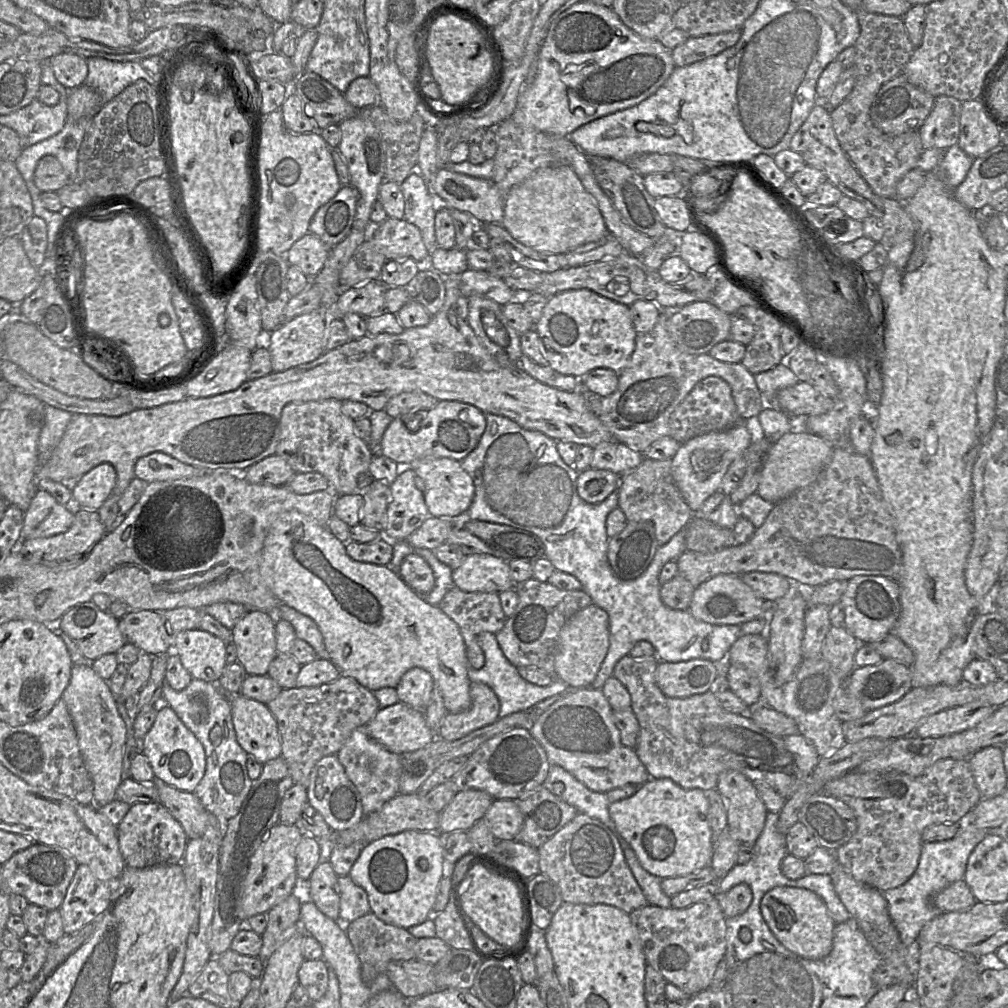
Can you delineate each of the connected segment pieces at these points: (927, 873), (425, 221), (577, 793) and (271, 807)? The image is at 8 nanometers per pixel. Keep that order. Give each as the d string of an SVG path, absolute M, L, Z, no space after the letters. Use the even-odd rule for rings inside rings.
M961 822L958 825L958 833L951 839L939 842L923 842L917 869L911 878L901 886L891 888L883 892L888 904L889 916L899 933L901 941L908 947L917 947L916 940L922 928L937 915L940 915L940 913L947 913L941 912L935 908L934 897L936 894L947 888L952 883L963 880L969 856L977 844L979 844L988 834L1005 836L1005 826L1007 826L1007 824L1002 824L996 829L986 830L979 829L968 822Z
M413 171L401 184L404 197L403 219L417 226L429 255L438 248L435 235L435 216L438 201L418 171Z
M551 765L544 786L548 787L555 782L565 785L559 796L561 800L575 807L579 813L598 819L616 833L615 823L609 815L610 802L606 793L590 790L564 768Z
M282 755L266 762L263 764L260 776L252 781L250 791L239 812L225 821L209 941L212 958L229 950L235 935L247 923L242 910L242 899L250 860L264 840L264 835L279 822L283 797L293 784L287 763Z

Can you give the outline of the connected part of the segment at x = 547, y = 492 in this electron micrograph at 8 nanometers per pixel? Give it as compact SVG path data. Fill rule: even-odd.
M485 414L486 416L486 428L485 431L476 446L476 448L468 454L462 461L460 461L462 468L469 474L469 476L473 480L475 493L473 501L467 510L466 514L464 515L465 520L478 520L478 521L486 521L491 523L498 523L498 524L504 524L508 526L512 526L515 528L519 528L522 530L526 530L528 532L531 532L535 536L537 536L542 544L544 545L544 557L547 558L553 565L553 567L561 572L570 574L574 576L582 585L582 590L586 592L591 600L592 605L595 605L597 607L600 607L603 609L609 617L609 649L608 653L597 673L596 678L591 684L591 688L593 689L601 689L605 683L605 681L613 676L613 670L616 665L616 663L624 656L629 655L629 652L633 648L633 646L638 641L647 641L651 643L655 649L655 655L660 661L665 662L671 662L676 663L680 661L688 661L692 659L705 659L712 661L714 663L721 663L725 662L728 651L730 650L733 643L741 636L745 634L766 634L767 627L745 627L742 625L716 625L716 624L709 624L706 622L703 622L701 620L696 619L688 610L674 610L669 607L667 607L661 600L660 597L660 588L661 584L659 583L659 574L662 569L662 567L667 563L671 561L676 561L683 553L686 551L695 551L695 552L701 552L701 553L711 553L709 550L707 550L707 547L705 545L705 530L700 527L699 524L692 524L689 523L685 528L677 532L667 543L664 545L661 545L658 547L658 549L655 552L655 555L647 567L647 569L636 579L629 580L629 581L623 581L618 579L612 572L611 567L609 565L608 559L607 559L607 547L608 547L608 540L609 537L606 534L606 518L608 514L614 510L616 507L618 507L618 489L613 491L604 501L598 504L589 504L585 502L583 499L580 498L580 496L577 493L577 471L573 468L573 466L569 466L565 464L565 462L560 457L558 450L557 450L557 442L553 440L552 438L548 437L547 435L539 432L539 431L531 431L526 430L519 426L516 422L512 421L509 418L494 415L494 414Z

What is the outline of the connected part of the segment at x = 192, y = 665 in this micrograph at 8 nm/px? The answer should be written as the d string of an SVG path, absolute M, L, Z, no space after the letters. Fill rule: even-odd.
M186 630L180 632L173 643L172 652L176 653L184 668L194 679L216 683L226 666L227 643L204 630Z

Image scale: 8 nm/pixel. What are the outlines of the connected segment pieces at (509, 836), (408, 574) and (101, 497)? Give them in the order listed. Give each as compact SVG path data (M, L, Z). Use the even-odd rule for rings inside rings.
M495 799L484 817L496 840L515 840L523 827L523 814L513 800Z
M411 553L402 561L398 575L417 594L428 594L435 585L435 577L427 562L418 554Z
M101 463L71 484L72 497L83 509L98 510L110 496L117 473L110 463Z

